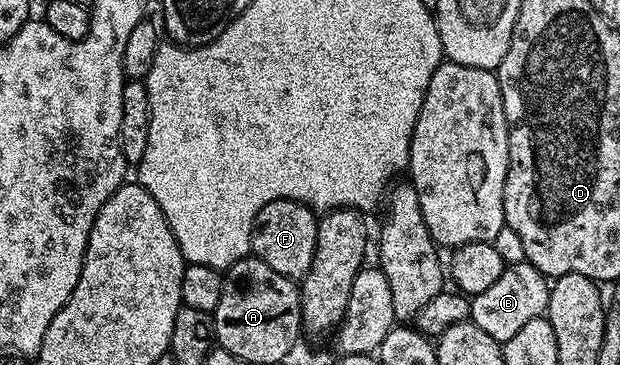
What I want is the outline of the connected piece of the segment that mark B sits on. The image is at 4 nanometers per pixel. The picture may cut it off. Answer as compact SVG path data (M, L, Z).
M511 262L506 270L490 285L486 291L473 295L470 298L470 316L469 321L476 324L492 340L505 344L528 324L528 320L536 320L545 315L550 299L551 283L546 275L541 274L531 262Z

